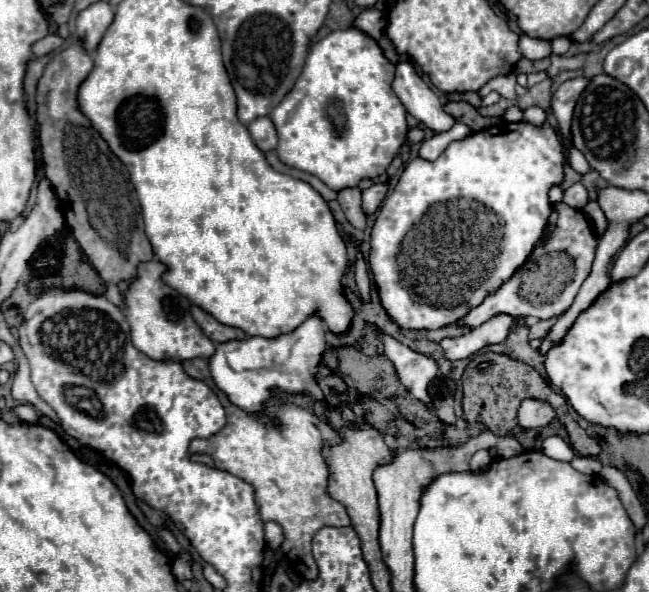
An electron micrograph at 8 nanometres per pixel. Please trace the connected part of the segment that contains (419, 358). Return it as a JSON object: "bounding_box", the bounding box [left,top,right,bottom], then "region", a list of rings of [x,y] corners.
{"bounding_box":[382,335,428,401],"region":[[[382,335],[384,341],[384,353],[394,363],[400,383],[408,389],[408,393],[414,399],[426,401],[428,399],[428,385],[426,385],[426,357],[424,353],[418,353],[400,341]]]}

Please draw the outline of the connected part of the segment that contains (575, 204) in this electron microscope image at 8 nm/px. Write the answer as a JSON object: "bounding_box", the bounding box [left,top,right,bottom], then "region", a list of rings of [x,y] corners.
{"bounding_box":[564,183,588,209],"region":[[[582,183],[572,185],[570,189],[564,191],[564,203],[570,205],[572,209],[582,209],[588,203],[588,191]]]}

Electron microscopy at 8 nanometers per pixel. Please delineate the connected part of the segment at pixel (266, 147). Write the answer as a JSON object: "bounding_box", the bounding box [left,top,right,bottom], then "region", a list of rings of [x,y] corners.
{"bounding_box":[248,117,278,151],"region":[[[260,117],[258,121],[252,121],[248,125],[248,131],[254,139],[254,143],[258,145],[258,149],[266,151],[274,151],[278,145],[278,137],[276,137],[276,129],[274,123],[270,121],[270,117]]]}

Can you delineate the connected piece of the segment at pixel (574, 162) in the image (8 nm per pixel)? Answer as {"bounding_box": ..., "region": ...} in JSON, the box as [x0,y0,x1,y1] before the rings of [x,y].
{"bounding_box":[570,149,590,175],"region":[[[570,149],[570,167],[576,171],[576,173],[580,173],[580,175],[586,175],[588,171],[590,171],[590,165],[586,163],[586,159],[584,159],[584,155],[578,151],[578,149]]]}

